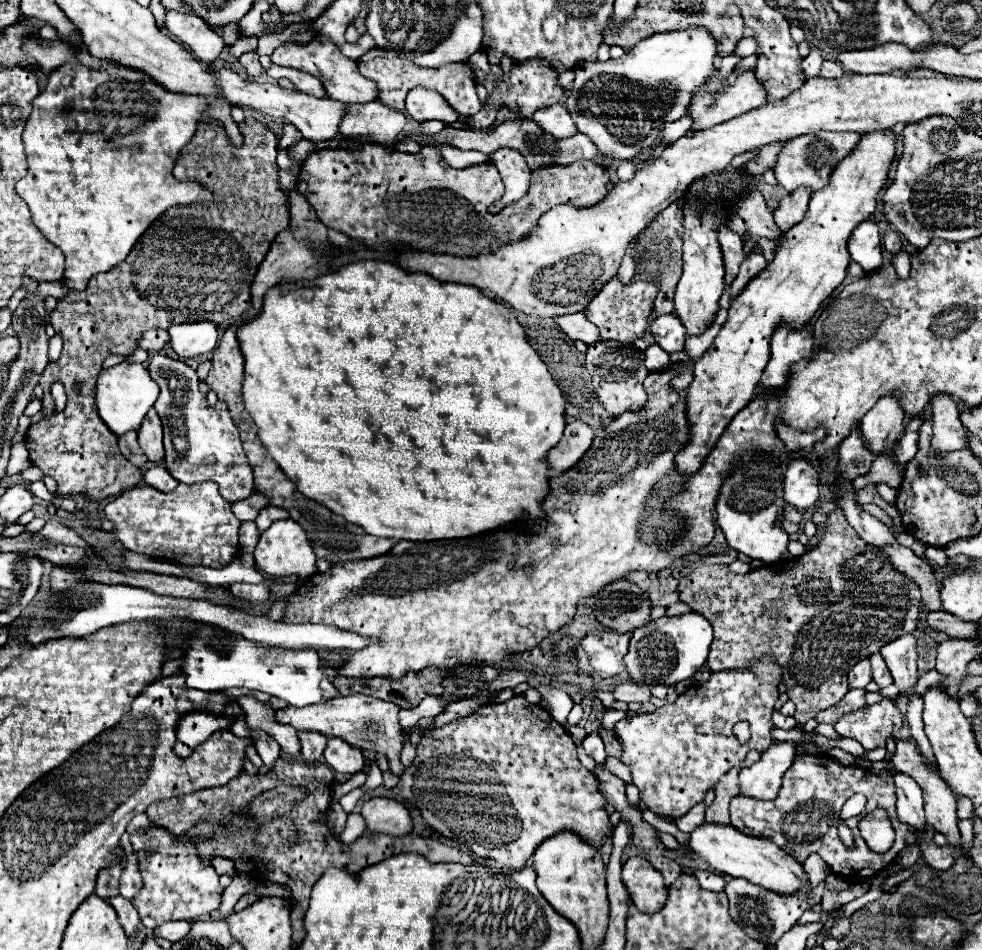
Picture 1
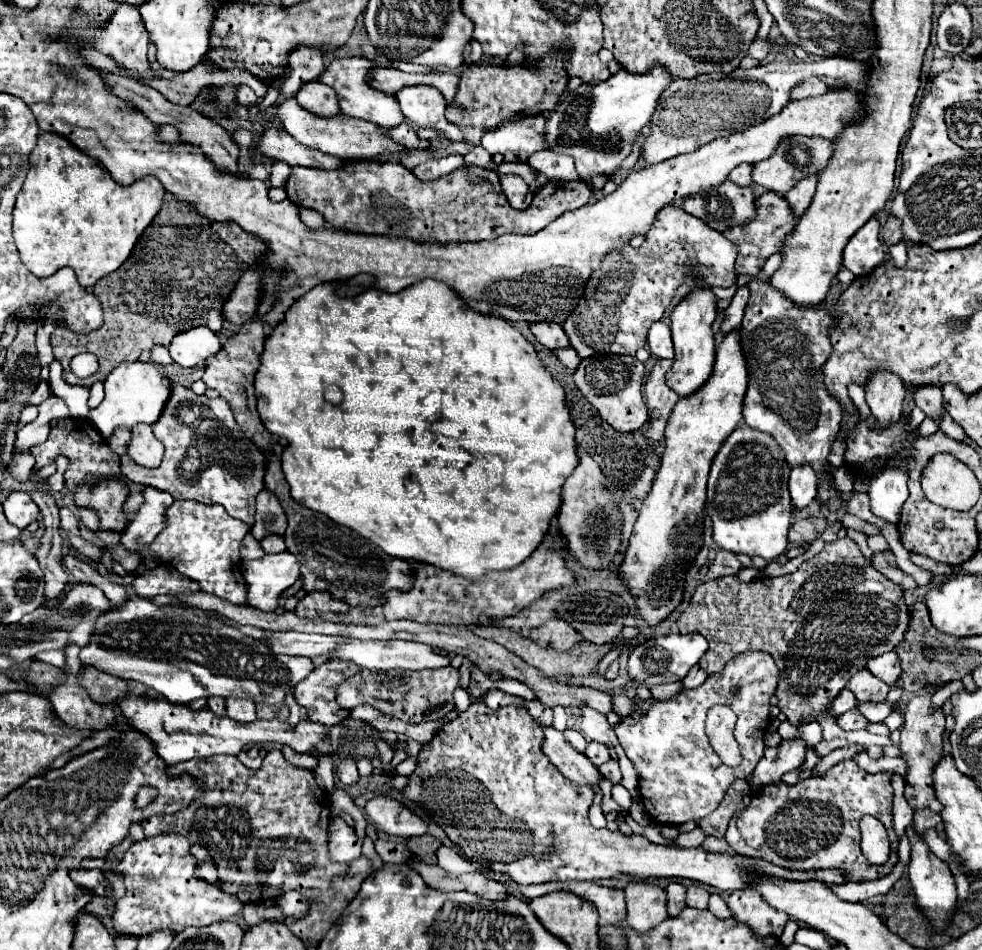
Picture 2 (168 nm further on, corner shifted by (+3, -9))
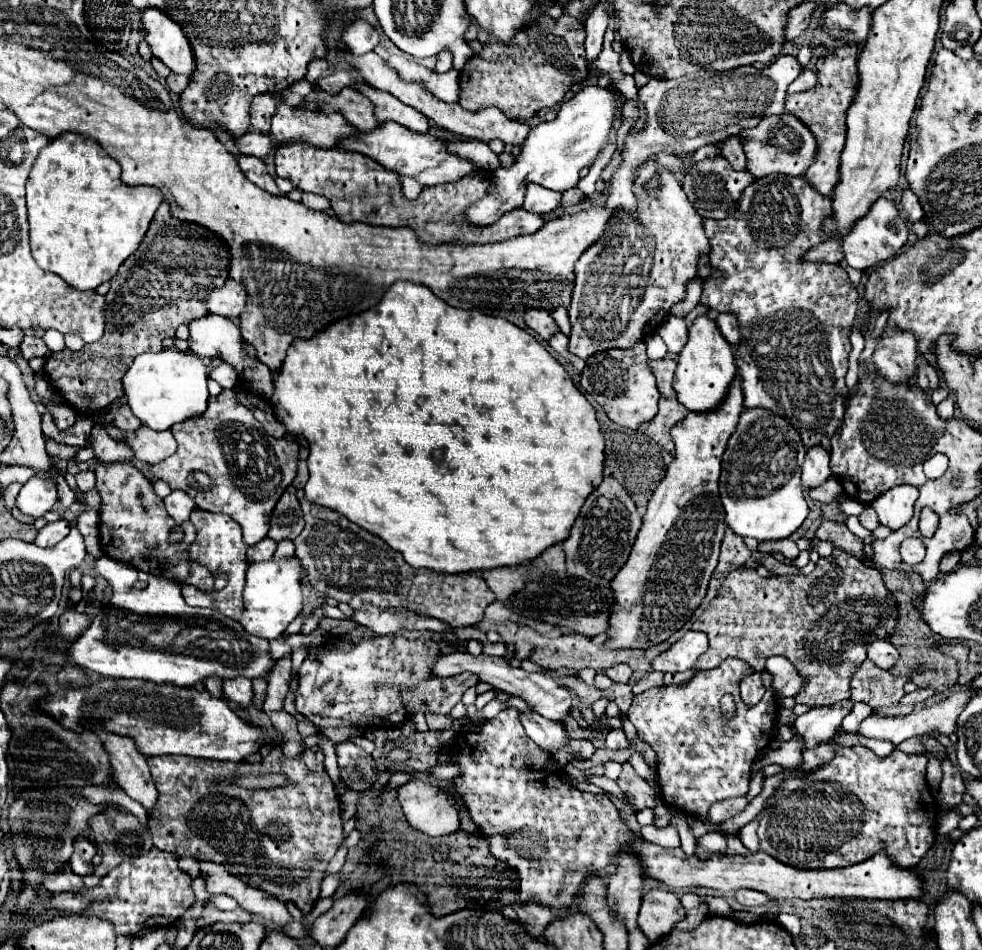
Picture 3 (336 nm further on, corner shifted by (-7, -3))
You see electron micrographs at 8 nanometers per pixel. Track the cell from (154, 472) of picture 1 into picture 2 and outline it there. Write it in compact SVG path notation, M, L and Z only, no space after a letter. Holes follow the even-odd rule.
M144 487L142 491L144 495L144 503L136 515L136 519L128 525L128 529L122 533L120 543L136 553L138 551L138 543L150 543L156 533L162 531L164 527L164 513L166 509L172 505L172 495L164 493L160 489L152 489L152 487Z

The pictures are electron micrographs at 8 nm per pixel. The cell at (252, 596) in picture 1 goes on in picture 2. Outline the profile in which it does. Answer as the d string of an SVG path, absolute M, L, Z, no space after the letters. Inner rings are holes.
M174 501L164 515L164 529L156 539L140 547L142 557L156 557L160 563L168 563L182 575L200 583L202 591L222 597L230 603L242 605L248 601L246 587L240 568L240 543L248 533L244 521L228 517L222 505L200 505L198 501Z

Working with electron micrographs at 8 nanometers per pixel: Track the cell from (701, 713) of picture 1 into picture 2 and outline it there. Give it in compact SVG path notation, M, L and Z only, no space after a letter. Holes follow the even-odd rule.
M740 653L700 687L682 689L682 693L666 703L654 699L648 713L640 703L638 709L618 725L618 741L634 763L644 809L652 821L660 825L682 825L690 819L700 821L720 805L736 777L748 777L754 771L766 749L764 733L770 723L770 697L776 693L776 685L778 667L768 653ZM718 703L728 705L738 717L734 737L744 757L738 767L722 763L704 731L706 711Z

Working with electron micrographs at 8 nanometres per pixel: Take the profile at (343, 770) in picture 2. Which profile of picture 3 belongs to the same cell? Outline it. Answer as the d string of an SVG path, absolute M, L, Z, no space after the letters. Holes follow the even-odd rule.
M338 743L336 745L338 767L342 781L356 791L370 789L378 779L376 761L370 753L354 743Z

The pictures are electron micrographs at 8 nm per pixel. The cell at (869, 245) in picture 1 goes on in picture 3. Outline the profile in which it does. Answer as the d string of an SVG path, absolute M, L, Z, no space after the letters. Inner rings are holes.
M880 197L876 199L876 203L870 207L868 215L864 215L862 219L858 219L852 229L842 237L842 247L844 247L844 255L846 255L846 263L854 269L866 271L870 267L874 267L876 263L888 261L892 259L908 241L908 221L906 217L902 217L902 213L898 211L896 203L890 197Z

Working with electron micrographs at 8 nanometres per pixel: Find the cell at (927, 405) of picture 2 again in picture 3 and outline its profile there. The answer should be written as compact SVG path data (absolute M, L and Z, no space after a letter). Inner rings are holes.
M924 363L924 365L918 365L916 383L918 383L924 391L928 391L928 389L934 391L934 389L940 387L940 377L938 377L938 373L936 373L936 369L934 369L932 365Z

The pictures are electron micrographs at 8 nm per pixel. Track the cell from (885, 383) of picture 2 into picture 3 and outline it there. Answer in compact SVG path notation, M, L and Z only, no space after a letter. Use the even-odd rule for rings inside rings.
M886 327L878 339L872 361L880 375L892 383L908 383L916 373L918 349L910 331Z

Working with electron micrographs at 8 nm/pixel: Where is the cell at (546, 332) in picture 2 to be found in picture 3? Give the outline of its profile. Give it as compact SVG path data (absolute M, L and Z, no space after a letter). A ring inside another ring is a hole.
M532 309L532 311L526 311L524 313L524 323L528 329L532 329L536 335L540 335L544 341L550 339L550 335L554 335L556 331L560 331L554 323L554 319L546 313L546 311L538 311L538 309Z

